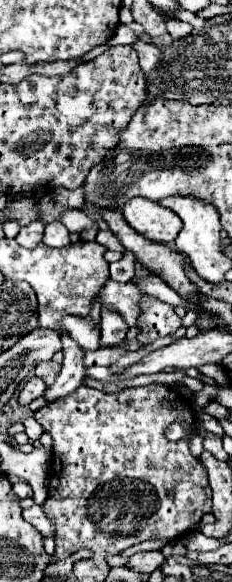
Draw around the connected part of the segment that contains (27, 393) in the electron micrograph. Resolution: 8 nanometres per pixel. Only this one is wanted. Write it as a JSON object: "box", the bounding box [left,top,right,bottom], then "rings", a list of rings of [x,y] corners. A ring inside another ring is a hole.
{"box":[19,376,47,404],"rings":[[[37,376],[27,378],[25,384],[23,384],[23,388],[21,388],[21,392],[19,392],[19,404],[29,404],[31,400],[43,396],[45,388],[47,386],[45,386],[45,382],[41,378],[37,378]]]}

